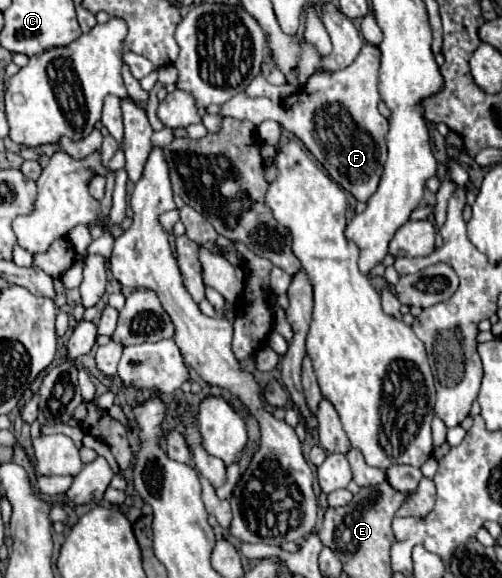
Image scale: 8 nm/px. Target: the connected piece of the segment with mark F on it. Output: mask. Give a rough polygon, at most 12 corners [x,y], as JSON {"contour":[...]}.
{"contour":[[378,47],[292,105],[238,93],[218,115],[278,121],[368,201],[386,163]]}

